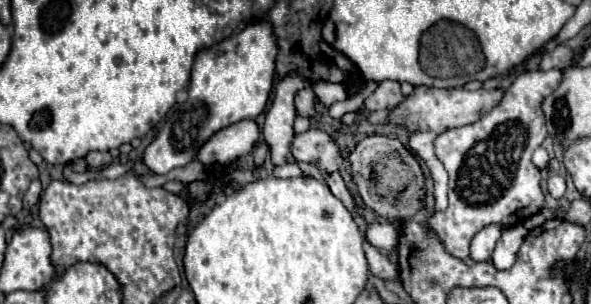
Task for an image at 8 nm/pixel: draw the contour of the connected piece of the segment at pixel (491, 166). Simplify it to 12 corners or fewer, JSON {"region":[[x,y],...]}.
{"region":[[564,69],[524,71],[480,121],[436,139],[458,259],[546,207],[532,153]]}

